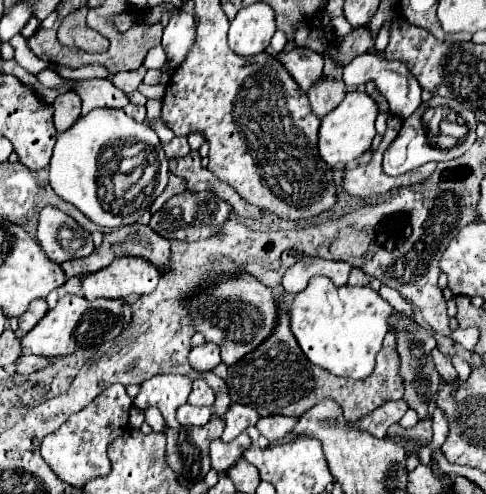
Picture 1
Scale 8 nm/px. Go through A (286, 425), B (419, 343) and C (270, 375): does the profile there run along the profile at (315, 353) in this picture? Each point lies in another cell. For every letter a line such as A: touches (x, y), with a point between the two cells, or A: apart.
A: apart
B: touches (387, 320)
C: touches (326, 369)

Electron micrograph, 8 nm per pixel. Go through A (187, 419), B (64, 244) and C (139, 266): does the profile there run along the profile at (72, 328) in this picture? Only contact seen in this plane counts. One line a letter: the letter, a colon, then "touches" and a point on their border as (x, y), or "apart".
A: apart
B: apart
C: touches (101, 297)

